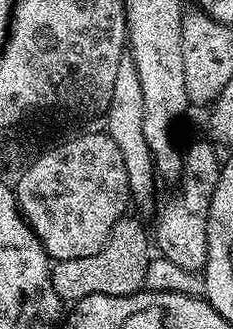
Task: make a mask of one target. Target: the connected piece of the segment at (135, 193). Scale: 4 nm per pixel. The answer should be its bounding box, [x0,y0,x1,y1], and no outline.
[105,54,157,209]

